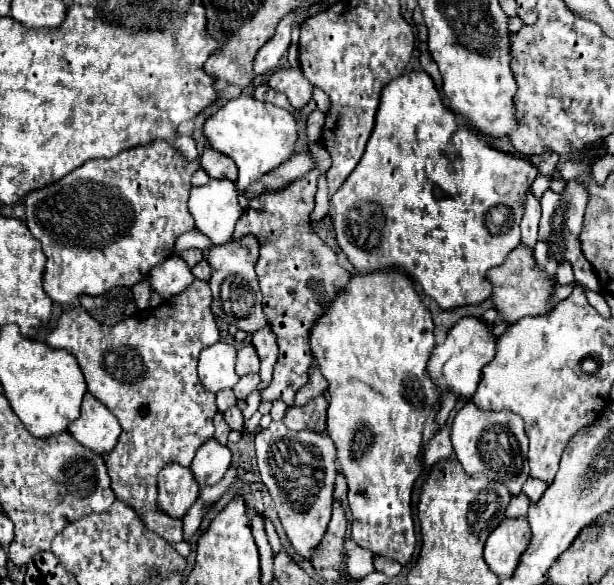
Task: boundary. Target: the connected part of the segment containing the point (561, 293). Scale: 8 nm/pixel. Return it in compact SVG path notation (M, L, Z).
M576 283L569 284L567 286L559 286L558 284L554 285L554 290L551 296L552 306L557 305L560 301L566 299L574 289Z

